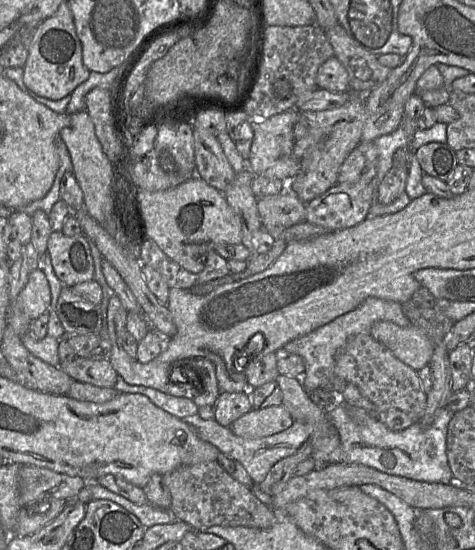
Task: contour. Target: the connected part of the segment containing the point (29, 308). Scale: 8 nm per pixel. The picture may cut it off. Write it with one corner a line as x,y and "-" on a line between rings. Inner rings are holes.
36,269
30,273
28,282
16,301
17,307
31,320
47,312
51,302
51,291
43,271

